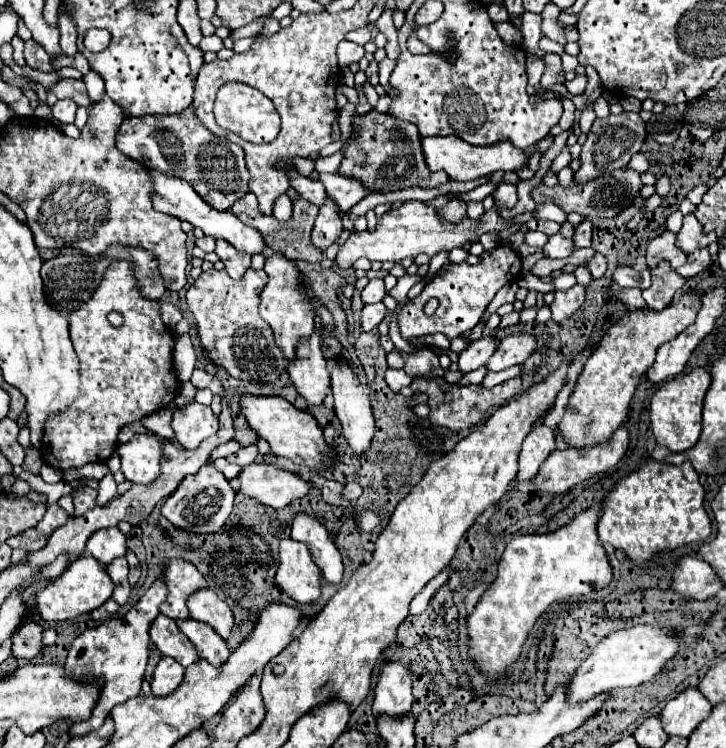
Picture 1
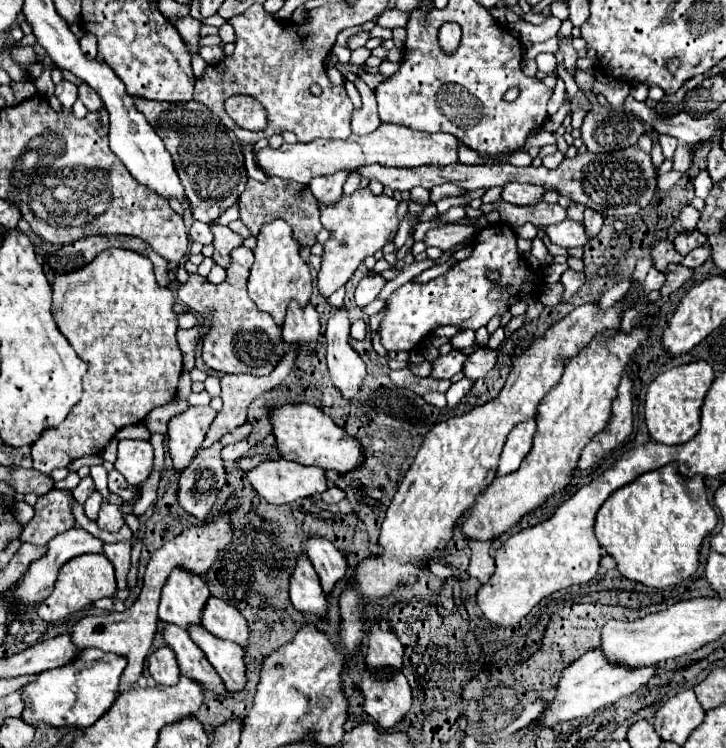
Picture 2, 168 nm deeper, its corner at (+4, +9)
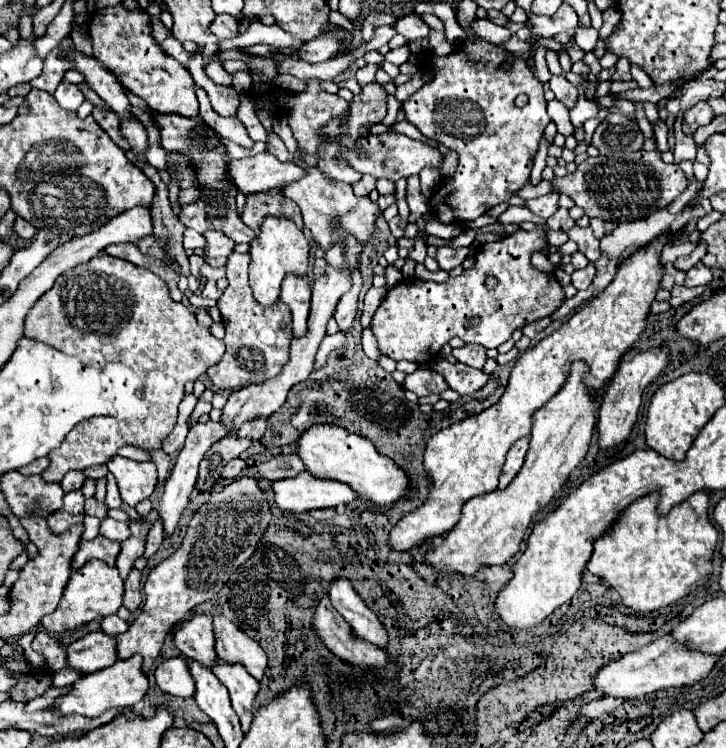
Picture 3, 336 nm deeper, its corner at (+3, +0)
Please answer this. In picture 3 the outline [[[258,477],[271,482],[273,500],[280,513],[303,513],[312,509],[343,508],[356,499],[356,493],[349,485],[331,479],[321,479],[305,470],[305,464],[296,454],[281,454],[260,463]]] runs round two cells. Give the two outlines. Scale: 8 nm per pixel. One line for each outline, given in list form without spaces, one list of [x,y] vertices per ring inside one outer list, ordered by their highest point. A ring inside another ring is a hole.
[[[281,454],[260,463],[258,477],[269,481],[277,481],[296,477],[299,472],[306,471],[305,464],[296,454]]]
[[[308,471],[296,477],[271,482],[273,500],[280,513],[303,513],[312,509],[343,508],[356,499],[349,485],[331,479],[321,479]]]

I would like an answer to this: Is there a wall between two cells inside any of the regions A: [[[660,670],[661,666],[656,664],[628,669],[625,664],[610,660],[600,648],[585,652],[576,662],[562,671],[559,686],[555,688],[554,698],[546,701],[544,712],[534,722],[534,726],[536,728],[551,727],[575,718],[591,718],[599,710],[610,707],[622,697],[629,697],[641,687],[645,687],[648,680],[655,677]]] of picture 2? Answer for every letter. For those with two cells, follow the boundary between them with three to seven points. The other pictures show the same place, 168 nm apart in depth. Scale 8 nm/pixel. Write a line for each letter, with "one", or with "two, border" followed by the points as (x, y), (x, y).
A: one

